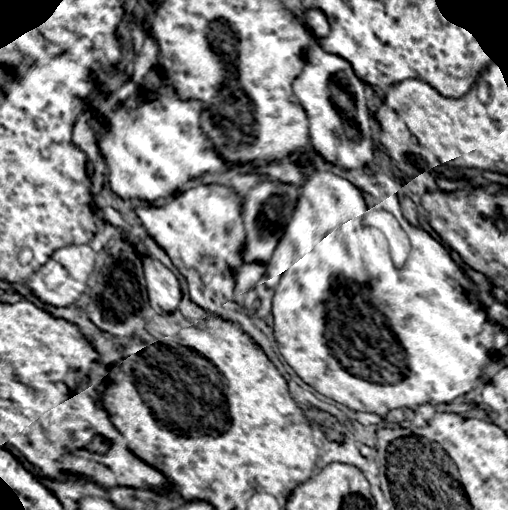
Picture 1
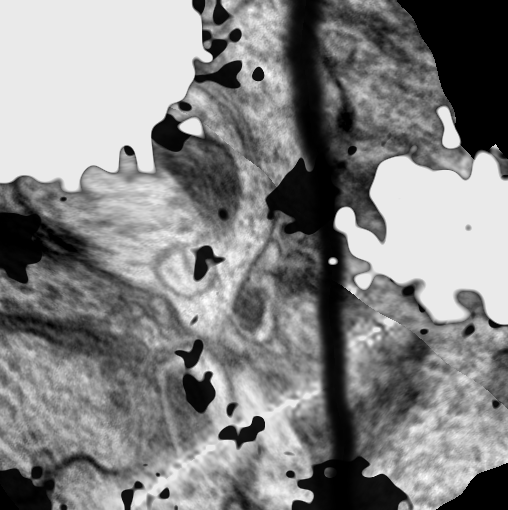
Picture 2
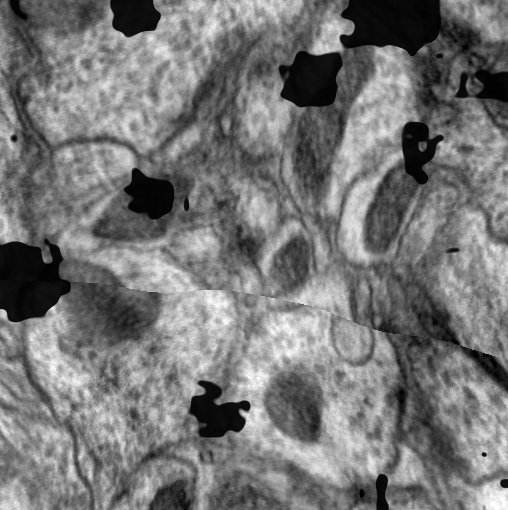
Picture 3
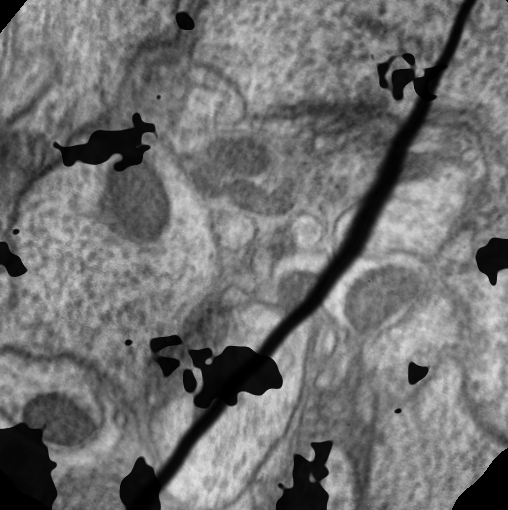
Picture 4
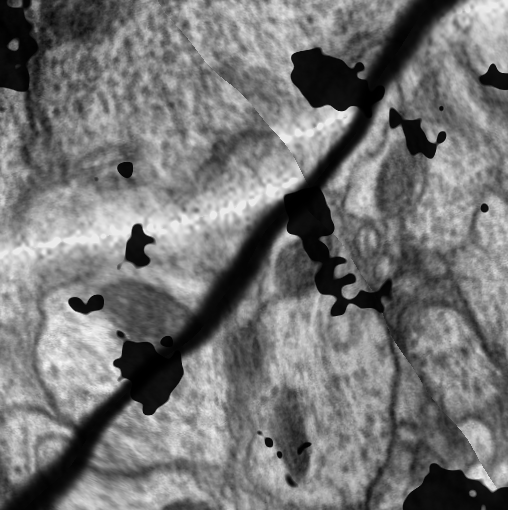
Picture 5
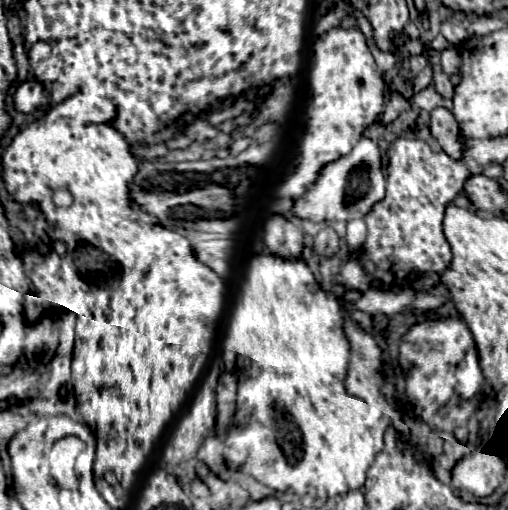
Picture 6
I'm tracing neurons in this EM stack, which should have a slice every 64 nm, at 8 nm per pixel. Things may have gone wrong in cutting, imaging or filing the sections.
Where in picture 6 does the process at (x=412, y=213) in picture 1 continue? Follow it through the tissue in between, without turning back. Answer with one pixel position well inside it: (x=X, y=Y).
(x=327, y=241)

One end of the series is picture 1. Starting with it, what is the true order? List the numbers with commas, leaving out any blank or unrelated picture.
1, 2, 3, 4, 5, 6

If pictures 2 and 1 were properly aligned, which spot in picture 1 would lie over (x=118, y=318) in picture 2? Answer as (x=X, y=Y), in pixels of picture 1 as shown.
(x=442, y=196)

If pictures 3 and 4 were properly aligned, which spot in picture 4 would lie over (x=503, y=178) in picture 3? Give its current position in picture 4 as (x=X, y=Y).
(x=495, y=347)

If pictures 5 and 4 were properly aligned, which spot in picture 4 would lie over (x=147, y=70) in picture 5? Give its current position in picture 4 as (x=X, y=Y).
(x=305, y=21)

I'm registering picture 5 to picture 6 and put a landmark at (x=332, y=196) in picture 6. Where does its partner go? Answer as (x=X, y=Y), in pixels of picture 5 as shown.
(x=370, y=196)

